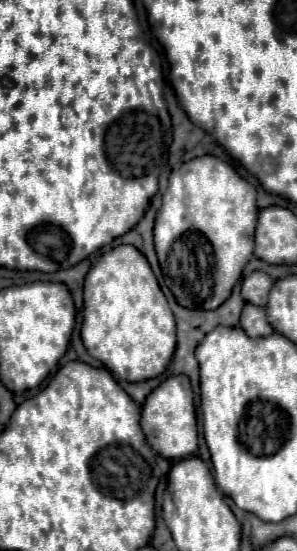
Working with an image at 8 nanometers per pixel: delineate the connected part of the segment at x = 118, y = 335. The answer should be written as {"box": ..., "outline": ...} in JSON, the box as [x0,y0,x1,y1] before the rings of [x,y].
{"box":[82,247,176,383],"outline":[[[114,247],[86,275],[82,341],[114,377],[130,383],[154,379],[168,367],[176,349],[176,319],[146,257],[136,247]]]}

